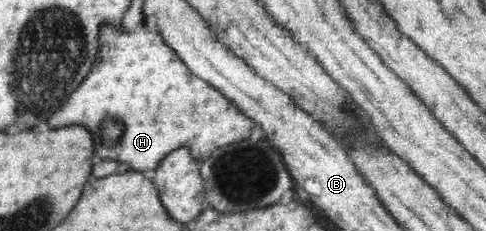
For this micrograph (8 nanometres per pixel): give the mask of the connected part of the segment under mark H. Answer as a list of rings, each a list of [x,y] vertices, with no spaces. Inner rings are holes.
[[[111,23],[102,27],[99,35],[101,53],[91,75],[87,75],[75,95],[71,95],[71,101],[65,103],[49,119],[51,127],[65,127],[75,123],[89,127],[95,137],[99,159],[105,157],[105,160],[121,162],[126,170],[143,172],[156,169],[162,159],[175,148],[190,147],[195,159],[203,161],[223,145],[246,140],[257,127],[255,119],[246,117],[237,104],[227,98],[219,88],[211,86],[198,75],[191,75],[190,67],[165,42],[161,32],[149,31],[145,23],[134,31],[123,31]],[[105,121],[107,125],[109,121],[119,123],[123,131],[119,131],[119,135],[115,137],[111,131],[105,129]]]

